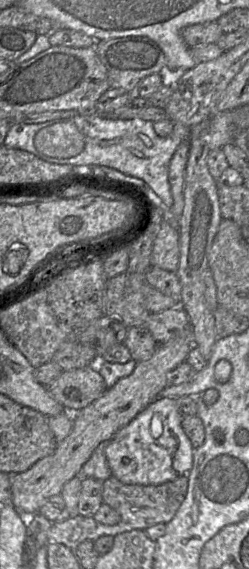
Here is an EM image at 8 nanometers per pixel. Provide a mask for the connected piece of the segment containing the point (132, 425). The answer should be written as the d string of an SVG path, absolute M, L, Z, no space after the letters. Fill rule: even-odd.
M158 398L122 427L105 453L112 476L125 484L160 485L187 476L193 466L194 448L182 428L183 414L177 398Z

